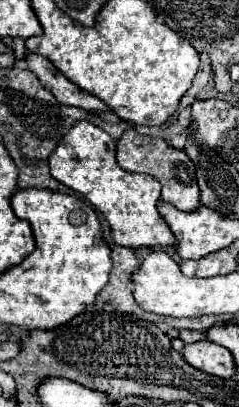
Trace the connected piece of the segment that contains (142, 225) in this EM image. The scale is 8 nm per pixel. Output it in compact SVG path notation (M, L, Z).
M89 121L77 123L51 153L49 169L59 183L81 193L93 207L97 207L97 211L107 219L111 237L117 245L131 249L175 245L169 225L157 213L157 199L161 193L159 181L151 175L121 169L115 161L115 141L103 129Z

